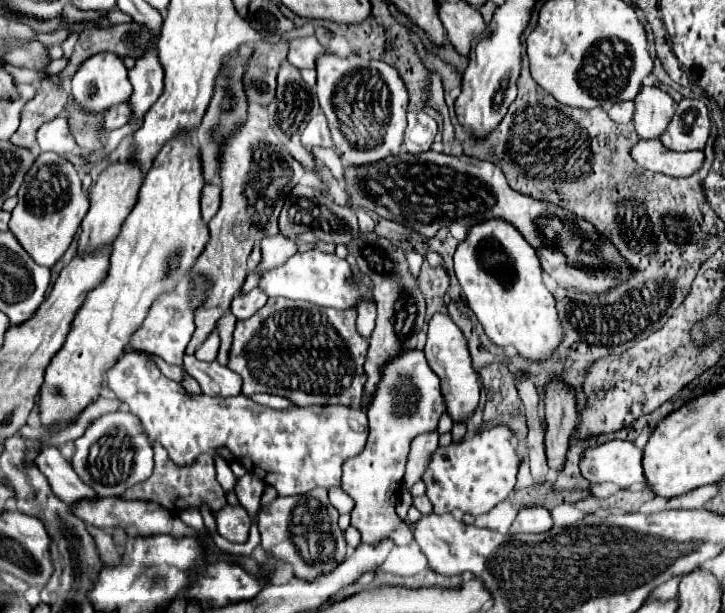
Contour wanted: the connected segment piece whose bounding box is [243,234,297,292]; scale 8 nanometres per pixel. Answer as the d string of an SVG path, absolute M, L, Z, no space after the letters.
M275 234L271 238L263 238L261 240L261 262L249 270L249 276L243 284L243 292L253 290L259 284L263 272L283 266L295 252L297 252L297 244L281 234Z

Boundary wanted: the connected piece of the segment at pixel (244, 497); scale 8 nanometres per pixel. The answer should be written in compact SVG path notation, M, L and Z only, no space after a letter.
M245 474L243 478L239 478L239 482L235 486L235 494L237 494L239 502L245 506L251 516L256 516L259 510L259 500L261 500L263 488L265 488L265 482L253 474Z

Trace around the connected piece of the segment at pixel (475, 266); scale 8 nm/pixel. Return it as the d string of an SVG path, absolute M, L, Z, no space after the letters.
M495 218L471 226L455 252L455 276L469 308L493 344L513 346L519 356L533 360L549 358L559 346L563 332L555 298L541 280L537 254L513 224Z

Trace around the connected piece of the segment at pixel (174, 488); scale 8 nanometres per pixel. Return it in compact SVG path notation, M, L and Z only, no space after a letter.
M153 442L153 452L155 452L155 470L153 470L151 478L147 478L145 482L135 484L133 488L125 490L119 496L121 500L157 502L165 510L173 510L173 512L181 512L181 510L187 510L187 508L201 510L201 506L207 504L211 514L217 514L227 504L225 492L215 478L213 454L201 456L201 460L197 460L197 464L193 464L193 468L173 468L173 464L169 464L169 458L167 458L167 454L165 454L165 450L159 442Z

